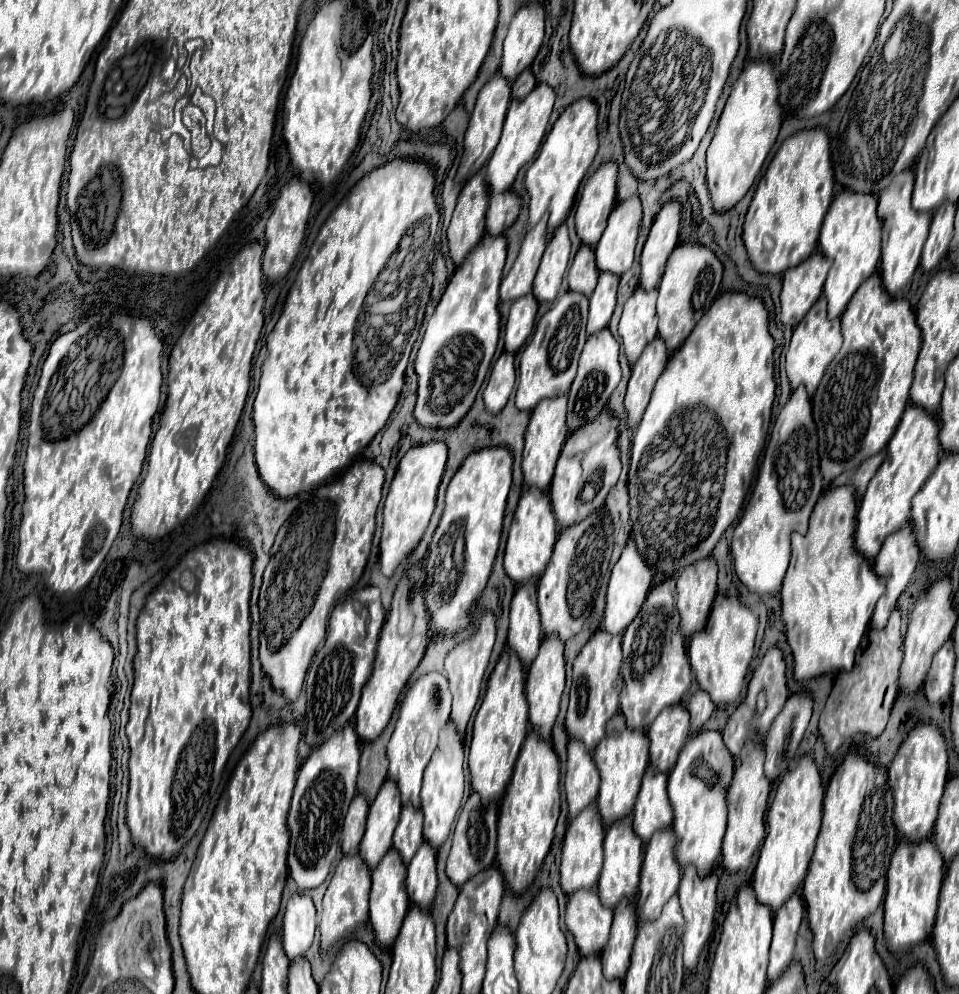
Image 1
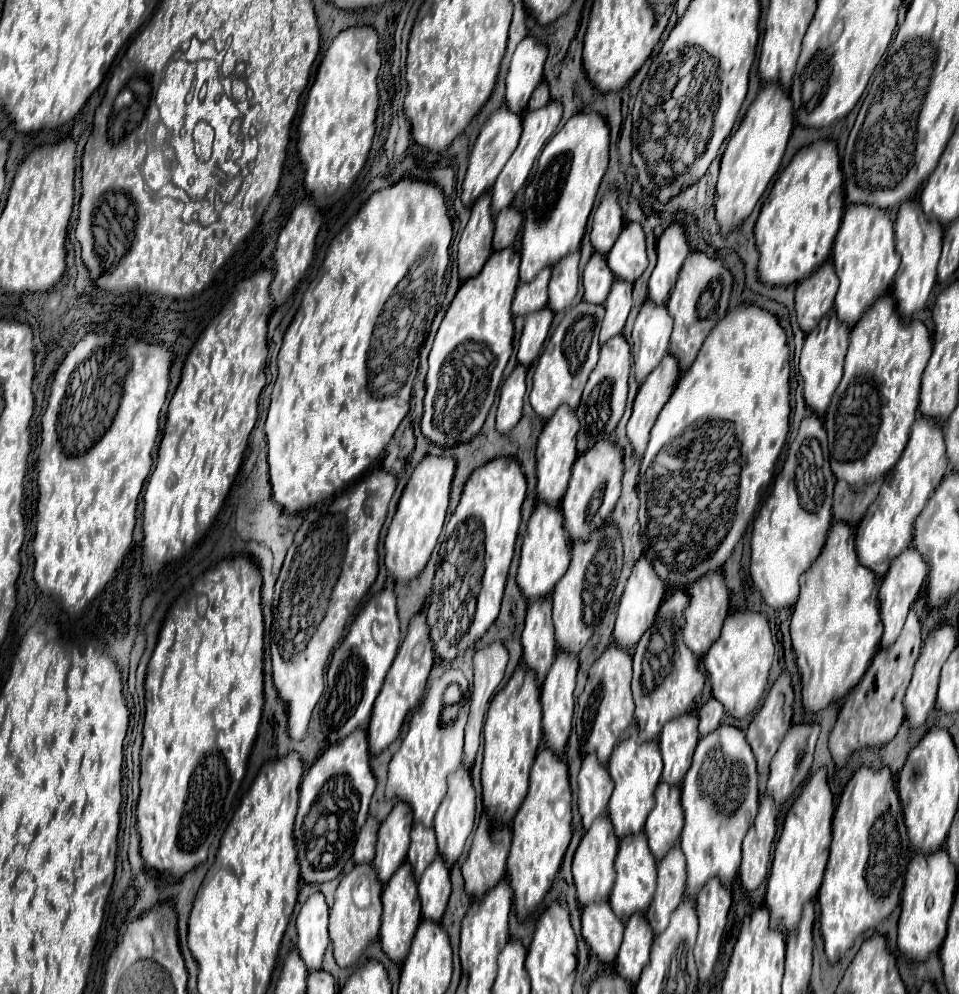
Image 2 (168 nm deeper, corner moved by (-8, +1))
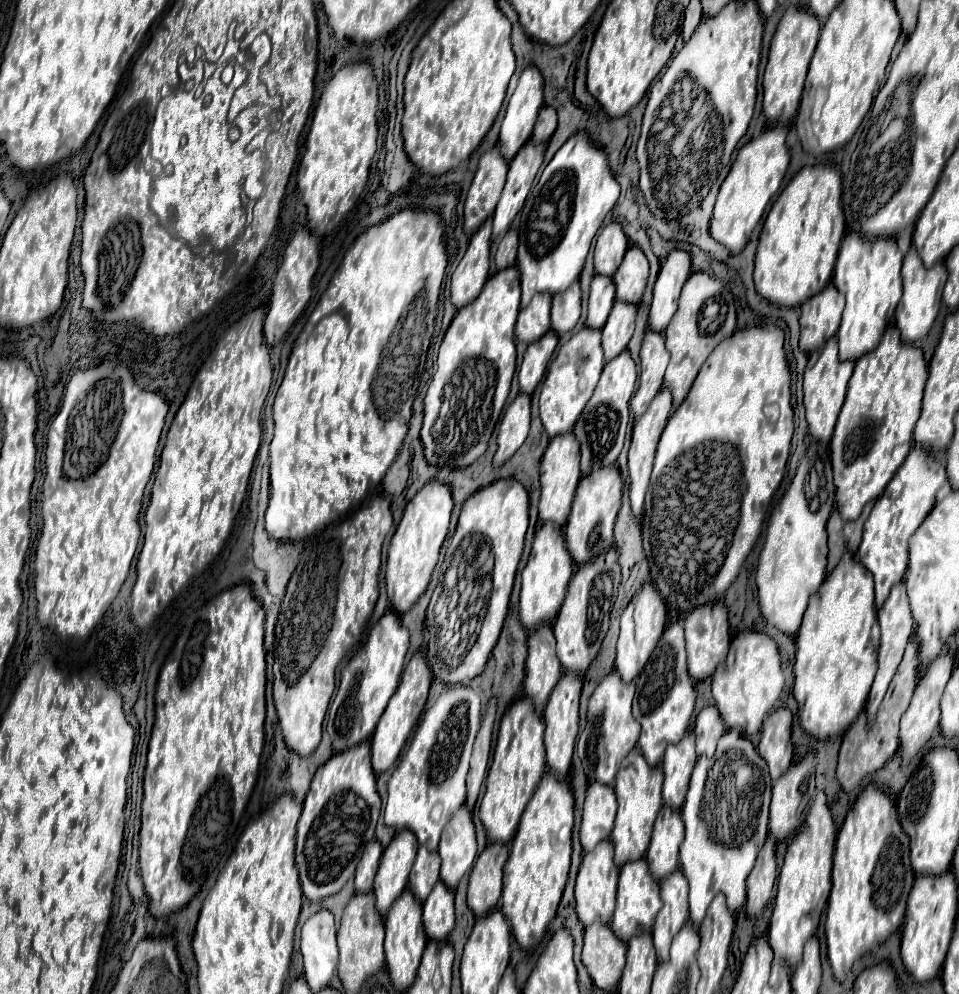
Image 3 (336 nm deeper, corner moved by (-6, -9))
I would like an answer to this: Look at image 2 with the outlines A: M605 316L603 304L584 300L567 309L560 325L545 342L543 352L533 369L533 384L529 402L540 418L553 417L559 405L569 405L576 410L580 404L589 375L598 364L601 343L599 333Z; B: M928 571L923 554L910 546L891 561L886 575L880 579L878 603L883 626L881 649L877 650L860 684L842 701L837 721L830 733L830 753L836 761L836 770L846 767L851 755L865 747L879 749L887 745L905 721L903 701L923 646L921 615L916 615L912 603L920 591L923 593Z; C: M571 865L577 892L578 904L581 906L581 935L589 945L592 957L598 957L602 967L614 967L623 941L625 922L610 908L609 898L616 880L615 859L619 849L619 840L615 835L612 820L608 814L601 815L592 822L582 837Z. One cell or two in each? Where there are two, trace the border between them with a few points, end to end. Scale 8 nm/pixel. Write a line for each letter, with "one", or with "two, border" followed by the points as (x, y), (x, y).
A: one
B: two, border (913, 609), (907, 613), (897, 638), (886, 649), (881, 649)
C: two, border (608, 902), (594, 901), (581, 908)

